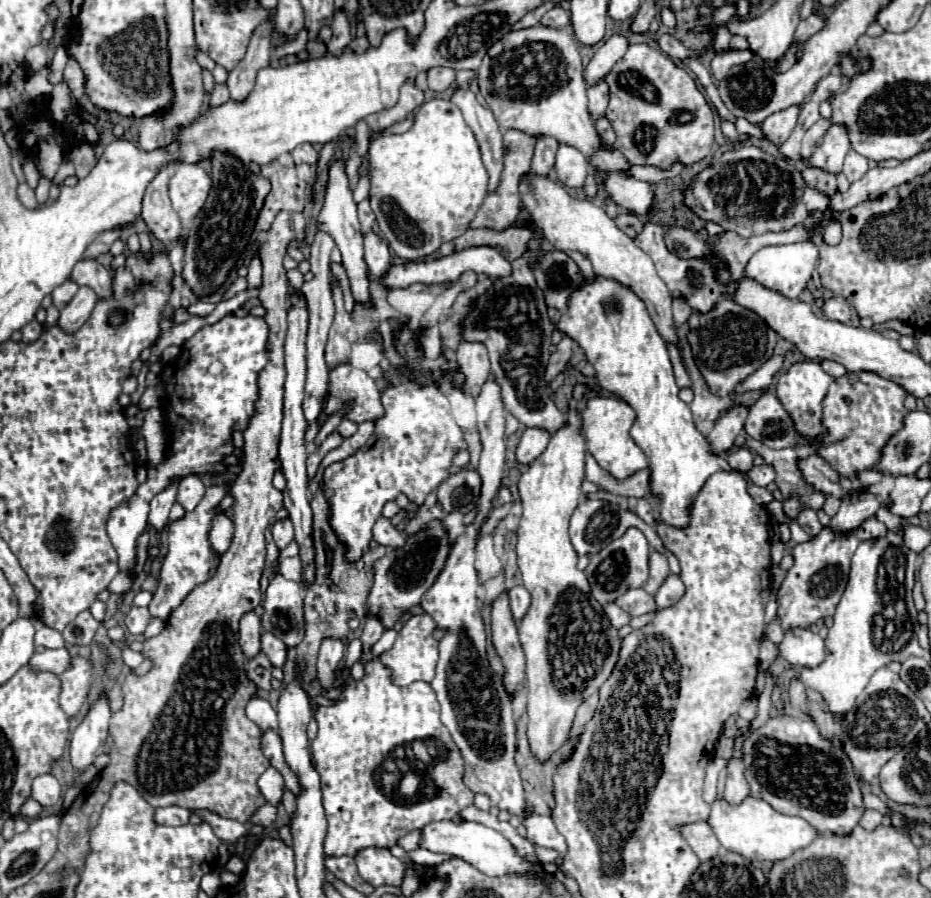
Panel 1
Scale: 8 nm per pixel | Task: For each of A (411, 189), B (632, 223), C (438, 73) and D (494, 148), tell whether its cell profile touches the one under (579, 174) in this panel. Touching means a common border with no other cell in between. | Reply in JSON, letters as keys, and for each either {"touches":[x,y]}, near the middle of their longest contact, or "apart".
{"A":"apart","B":"apart","C":"apart","D":"apart"}

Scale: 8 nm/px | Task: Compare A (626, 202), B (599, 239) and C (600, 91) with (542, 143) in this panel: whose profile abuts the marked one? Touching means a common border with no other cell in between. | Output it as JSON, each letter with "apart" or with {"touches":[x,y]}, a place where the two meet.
{"A":{"touches":[550,136]},"B":{"touches":[538,173]},"C":"apart"}

